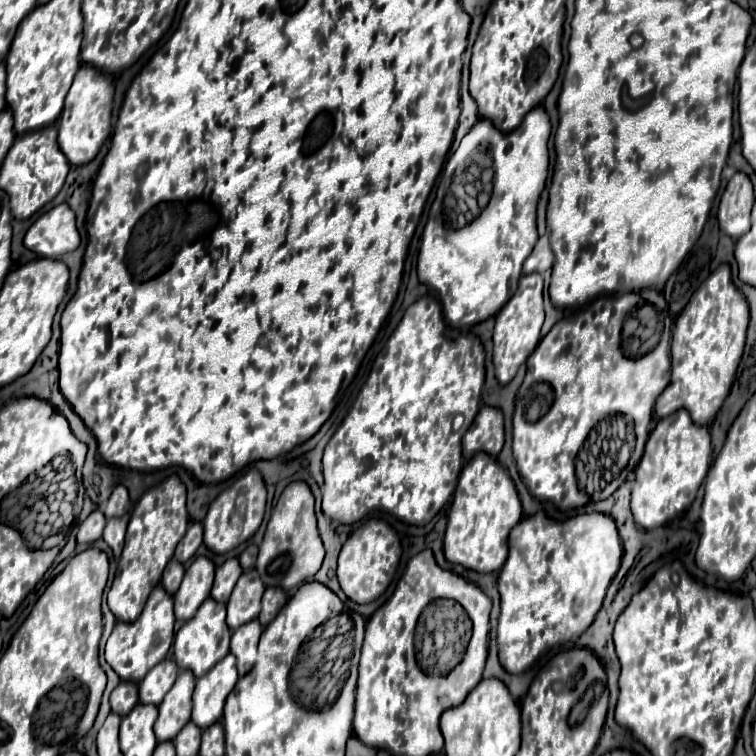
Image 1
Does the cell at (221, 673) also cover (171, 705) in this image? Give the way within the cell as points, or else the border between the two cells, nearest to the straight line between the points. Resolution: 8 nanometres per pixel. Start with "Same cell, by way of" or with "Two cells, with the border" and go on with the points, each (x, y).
Two cells, with the border (191, 721), (191, 713), (193, 706), (192, 695), (195, 689), (197, 679)

